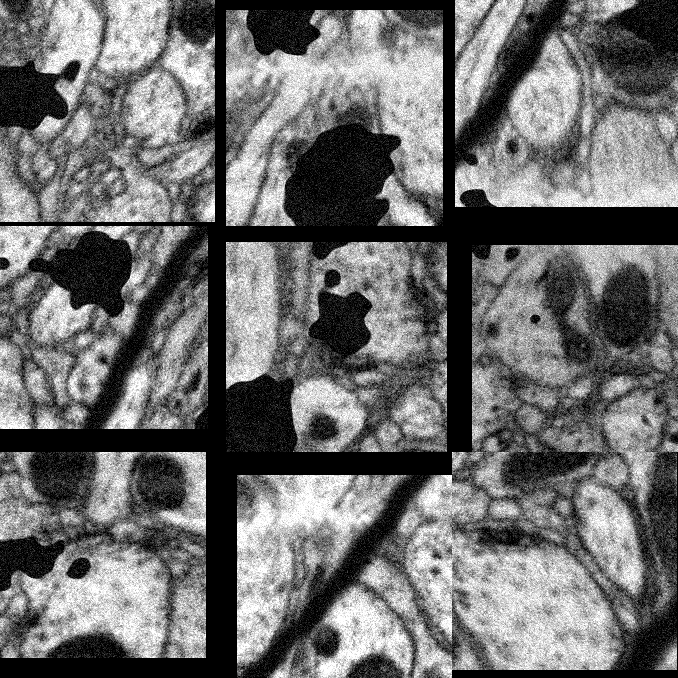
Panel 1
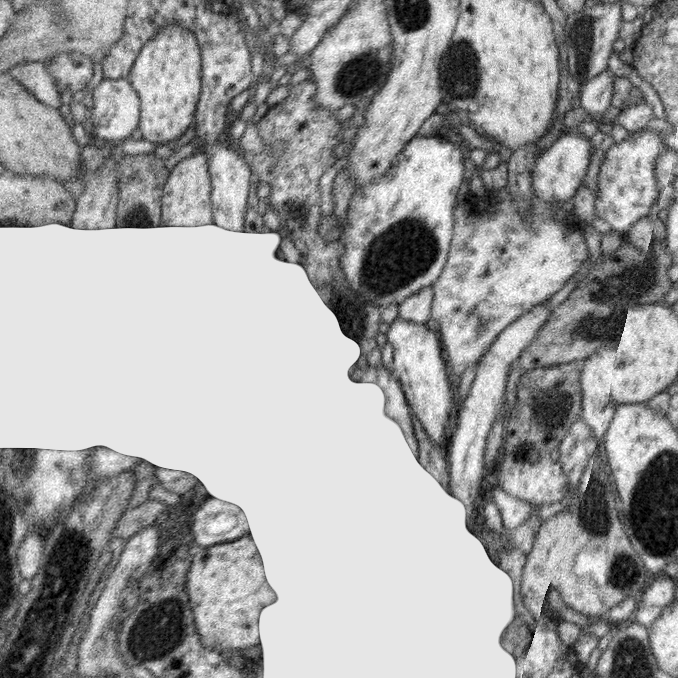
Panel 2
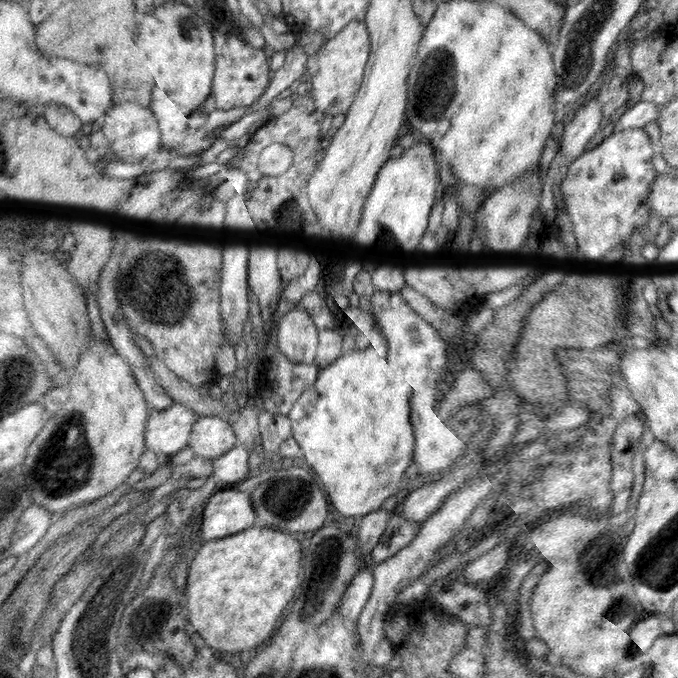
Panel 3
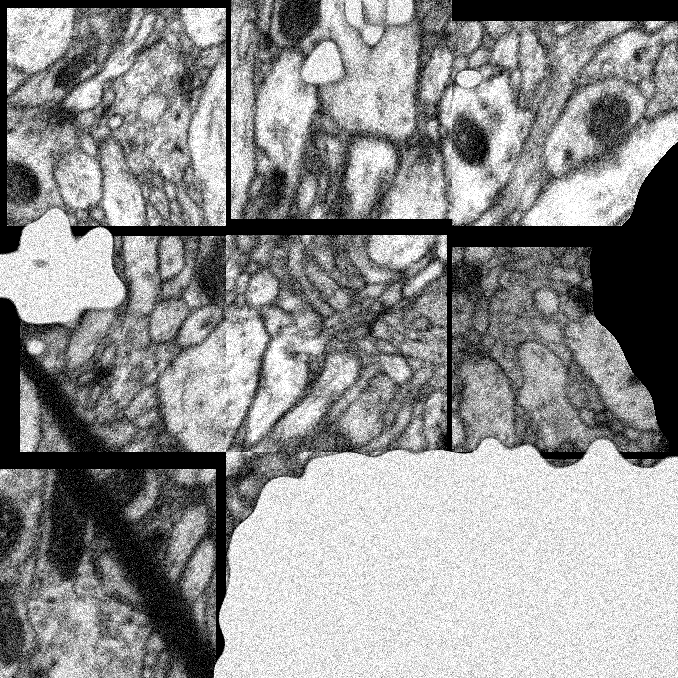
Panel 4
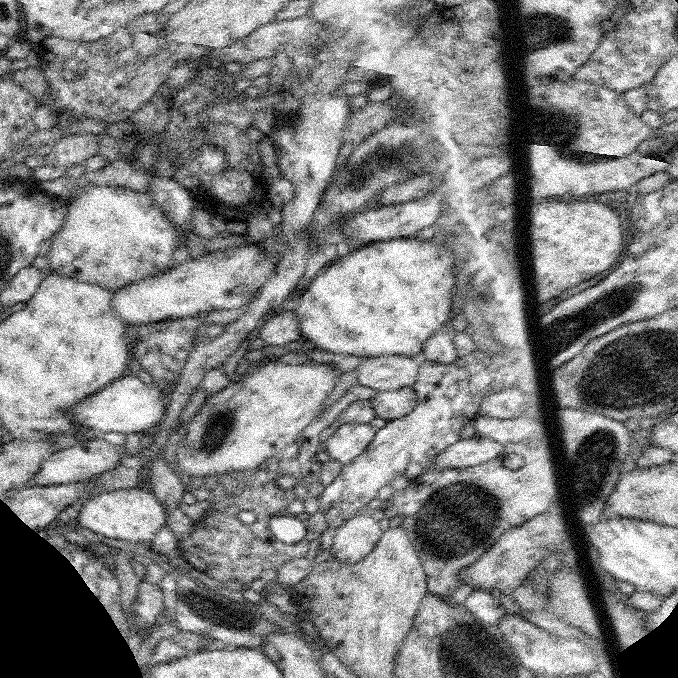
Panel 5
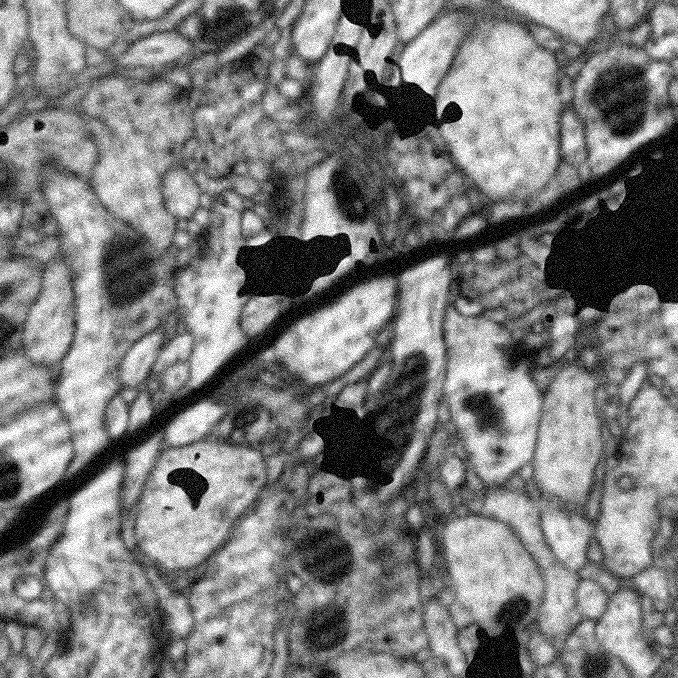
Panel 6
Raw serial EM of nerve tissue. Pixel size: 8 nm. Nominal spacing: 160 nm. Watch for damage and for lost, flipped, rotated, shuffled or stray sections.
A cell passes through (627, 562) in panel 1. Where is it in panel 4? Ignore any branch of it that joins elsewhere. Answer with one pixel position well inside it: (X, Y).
(283, 373)

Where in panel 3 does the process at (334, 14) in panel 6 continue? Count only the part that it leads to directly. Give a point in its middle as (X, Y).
(337, 69)

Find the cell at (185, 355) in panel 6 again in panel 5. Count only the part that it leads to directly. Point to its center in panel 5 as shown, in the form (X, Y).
(515, 430)

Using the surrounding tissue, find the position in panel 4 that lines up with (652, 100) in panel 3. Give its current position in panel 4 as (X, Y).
(503, 42)

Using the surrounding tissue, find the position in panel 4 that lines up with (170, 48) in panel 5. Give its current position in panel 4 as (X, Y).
(517, 366)

